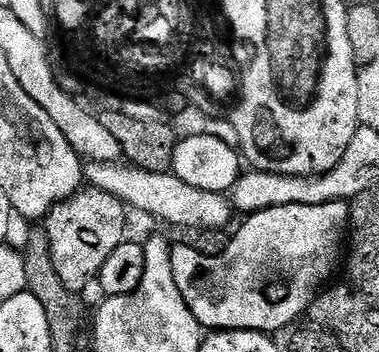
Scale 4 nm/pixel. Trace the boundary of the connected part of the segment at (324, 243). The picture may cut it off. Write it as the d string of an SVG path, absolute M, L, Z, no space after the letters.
M342 200L318 206L278 206L253 212L245 220L248 221L237 230L236 236L234 232L228 249L220 256L207 256L185 242L173 243L174 282L178 282L178 291L182 293L186 306L190 306L190 314L198 318L201 328L277 334L287 324L294 323L303 312L305 315L311 309L318 289L333 279L332 271L339 260L341 263L346 233L350 228L350 208Z

